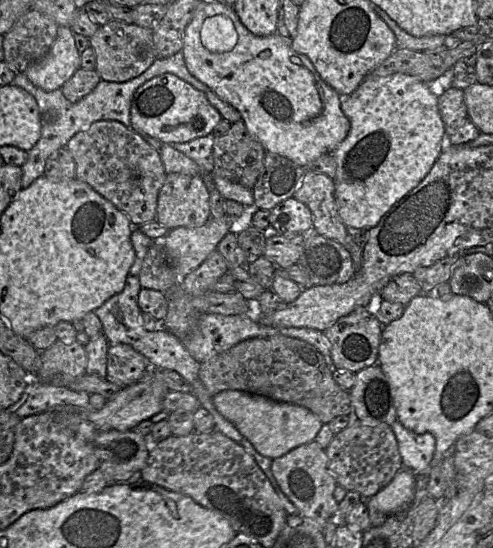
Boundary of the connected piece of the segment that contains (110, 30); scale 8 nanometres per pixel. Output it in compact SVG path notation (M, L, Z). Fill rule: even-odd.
M111 20L89 38L89 43L96 56L95 70L101 80L108 82L126 82L145 70L157 59L153 42L153 30L119 20Z

